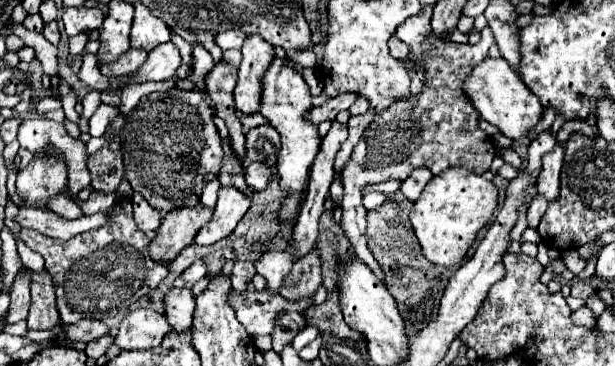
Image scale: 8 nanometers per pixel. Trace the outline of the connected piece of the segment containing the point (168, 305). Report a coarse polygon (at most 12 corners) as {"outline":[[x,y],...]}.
{"outline":[[169,288],[163,298],[175,332],[191,328],[195,298],[187,288]]}

